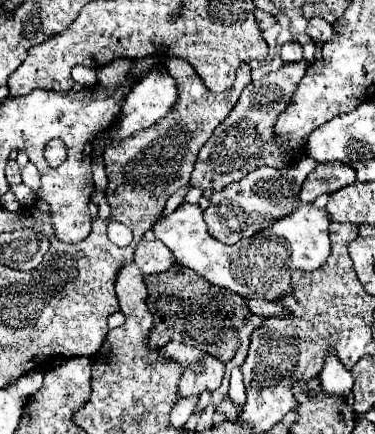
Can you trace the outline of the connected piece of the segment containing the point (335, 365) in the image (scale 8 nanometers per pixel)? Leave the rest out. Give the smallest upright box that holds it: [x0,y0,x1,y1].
[318,351,354,397]

